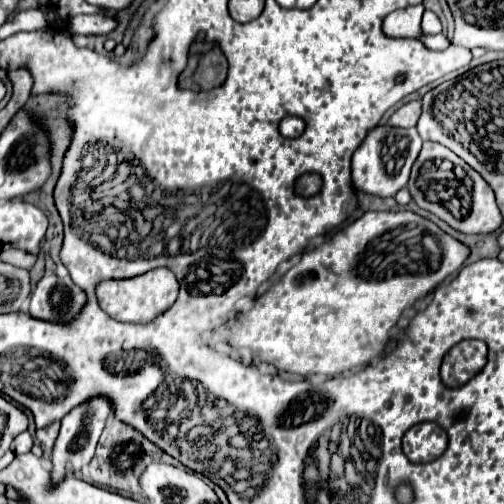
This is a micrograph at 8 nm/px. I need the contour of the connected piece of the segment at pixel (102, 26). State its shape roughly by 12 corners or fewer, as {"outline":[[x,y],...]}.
{"outline":[[75,16],[73,32],[107,36],[117,20],[101,16]]}

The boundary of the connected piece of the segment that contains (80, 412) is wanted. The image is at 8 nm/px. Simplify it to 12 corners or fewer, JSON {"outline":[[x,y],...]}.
{"outline":[[95,398],[63,418],[51,484],[89,464],[111,414]]}

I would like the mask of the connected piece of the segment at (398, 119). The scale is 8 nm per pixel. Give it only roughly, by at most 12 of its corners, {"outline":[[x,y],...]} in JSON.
{"outline":[[411,100],[395,110],[391,126],[415,128],[421,102]]}

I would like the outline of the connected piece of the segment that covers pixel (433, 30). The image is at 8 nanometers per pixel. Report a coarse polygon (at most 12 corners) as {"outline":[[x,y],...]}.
{"outline":[[425,10],[421,32],[434,35],[441,32],[441,22],[433,12]]}

